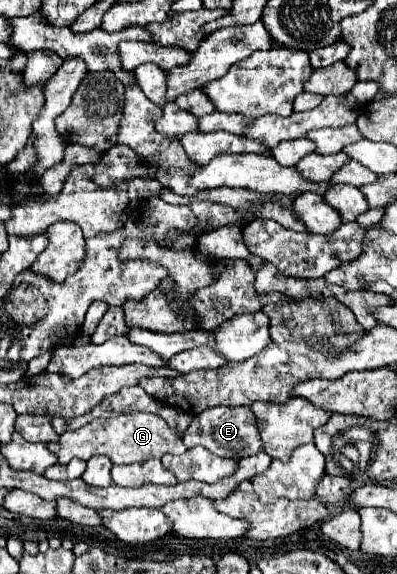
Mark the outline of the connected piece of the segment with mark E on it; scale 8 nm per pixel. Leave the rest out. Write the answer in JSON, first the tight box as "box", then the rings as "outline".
{"box":[183,406,263,460],"outline":[[[217,406],[217,408],[203,410],[201,414],[197,414],[193,418],[191,426],[183,432],[183,442],[185,442],[187,448],[205,446],[213,454],[233,458],[233,460],[239,460],[239,458],[245,458],[245,456],[251,456],[251,454],[257,454],[257,452],[263,450],[263,442],[261,442],[259,430],[255,426],[253,412],[249,408]]]}

